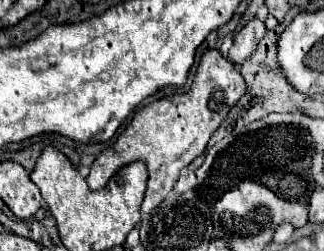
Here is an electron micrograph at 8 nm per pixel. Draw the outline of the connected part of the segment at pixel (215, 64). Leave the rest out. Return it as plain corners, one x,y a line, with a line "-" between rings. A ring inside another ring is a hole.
205,49
191,89
185,93
161,97
143,107
139,113
135,113
135,117
131,119
127,129
117,137
117,141
109,145
91,165
91,173
87,177
89,189
105,187
109,177
117,169
141,159
147,163
149,169
147,193
143,203
143,213
149,213
161,201
165,201
179,177
179,171
205,151
211,133
221,125
225,115
243,95
245,79
239,73
237,65
233,65
217,49

